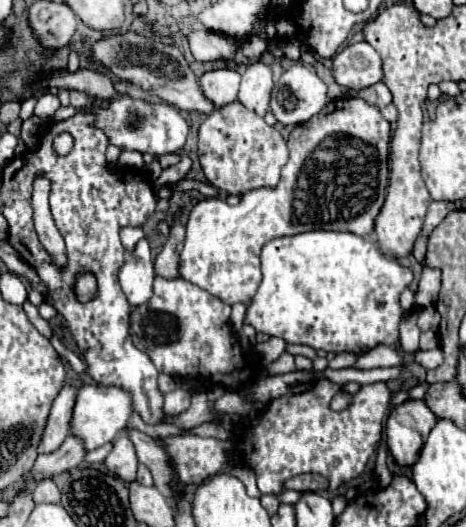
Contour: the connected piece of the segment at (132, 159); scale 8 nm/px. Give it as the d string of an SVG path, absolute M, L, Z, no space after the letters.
M124 150L120 154L120 164L122 166L136 166L136 168L144 168L144 160L142 154L136 150Z

